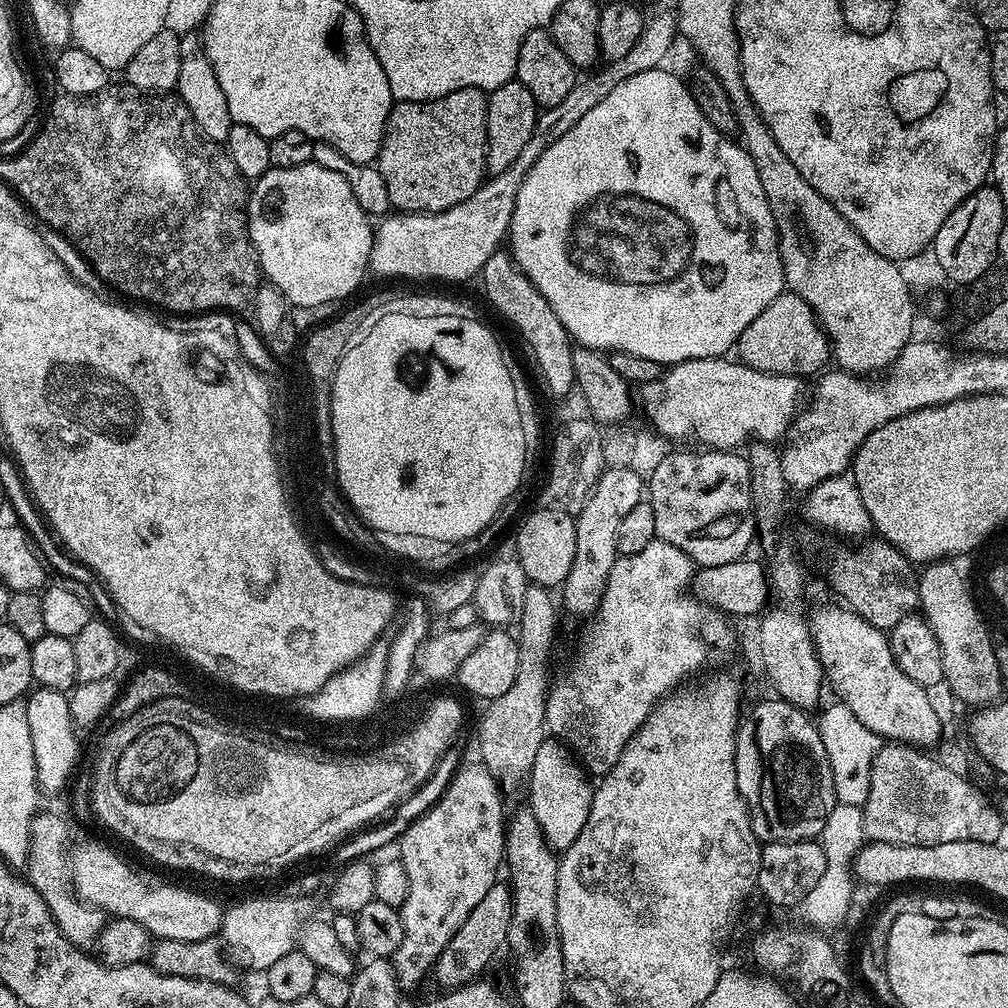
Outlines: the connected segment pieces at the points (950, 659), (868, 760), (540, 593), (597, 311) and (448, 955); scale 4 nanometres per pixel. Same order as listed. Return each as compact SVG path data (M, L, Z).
M937 561L925 565L918 576L918 591L920 593L919 611L922 613L930 630L934 630L934 638L938 638L938 650L942 650L942 670L944 671L943 683L964 704L972 706L987 706L997 703L1001 699L1000 688L1002 681L996 674L996 663L992 657L992 650L985 640L984 629L976 618L972 609L972 600L968 600L970 593L964 592L964 577L960 576L954 566L947 561Z
M839 700L818 716L817 728L830 761L831 772L834 774L837 803L863 807L866 798L869 797L869 768L881 746L881 737L864 726L854 717L853 711Z
M529 583L528 589L526 590L526 599L522 601L522 614L520 615L518 621L518 629L520 628L520 632L518 631L518 643L520 645L520 649L518 650L518 675L515 676L514 682L510 685L510 690L506 690L506 694L502 694L497 700L491 701L487 705L488 708L484 712L484 717L480 720L480 729L476 732L476 740L480 743L480 756L479 759L482 761L485 768L489 768L496 777L501 793L505 797L512 796L516 791L519 790L520 787L522 789L529 783L529 776L531 774L531 766L534 764L534 756L538 751L538 746L542 743L543 740L546 739L546 729L544 727L544 703L548 701L548 689L550 687L550 679L548 680L548 654L552 650L552 642L554 640L554 636L556 634L556 608L558 612L558 604L552 601L553 593L549 591L549 589L543 588L540 584Z
M661 66L626 78L626 82L606 94L598 106L593 106L578 126L566 130L554 146L544 151L542 158L530 166L518 190L507 234L510 244L512 240L512 257L520 271L534 282L542 298L554 306L554 314L558 314L562 326L566 326L577 345L597 350L608 348L609 353L638 354L638 358L650 358L661 366L711 356L720 358L731 353L742 330L746 330L746 326L750 326L750 322L754 322L754 318L758 318L758 314L762 314L762 310L786 288L774 214L770 214L770 202L766 202L766 190L762 190L762 181L750 154L735 139L721 136L714 125L706 122L706 114L698 110L691 87L666 69Z
M497 882L486 890L486 895L478 901L478 906L466 914L466 922L454 930L454 938L442 950L432 967L433 979L442 986L441 989L451 990L462 988L473 980L483 977L488 963L499 954L508 942L508 931L512 925L512 890L507 883Z

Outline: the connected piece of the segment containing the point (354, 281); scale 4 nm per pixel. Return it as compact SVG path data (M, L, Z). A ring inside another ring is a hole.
M303 164L293 168L269 168L266 174L251 185L250 195L247 197L248 237L252 240L252 247L256 253L261 273L267 283L276 288L288 300L289 305L300 308L316 308L319 304L332 304L335 300L344 300L364 280L364 274L369 271L370 254L372 253L373 225L367 212L358 206L358 198L354 198L354 190L350 190L350 182L342 178L342 174L334 174L334 170L326 170L317 164Z

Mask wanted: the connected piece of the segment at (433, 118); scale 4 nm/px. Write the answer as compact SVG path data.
M483 88L454 90L437 100L393 103L378 157L393 209L404 214L445 212L479 190L488 167L487 113Z

